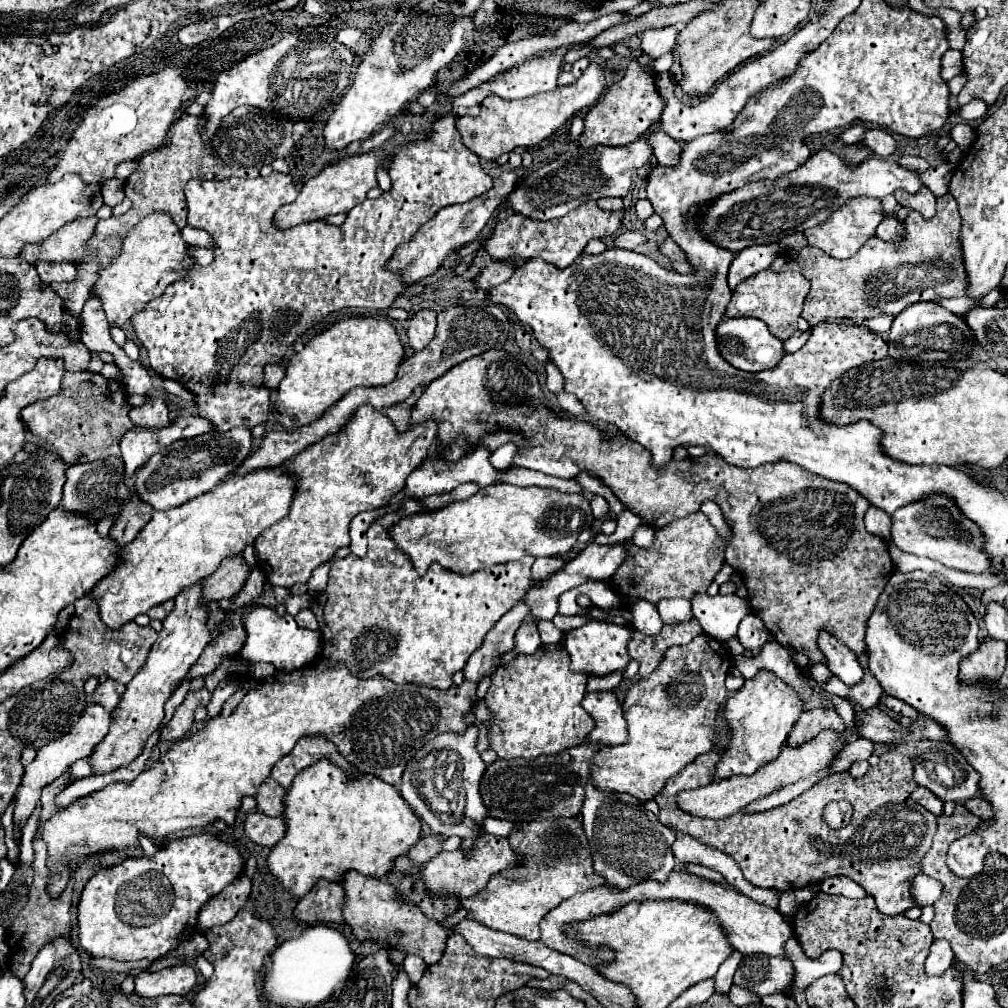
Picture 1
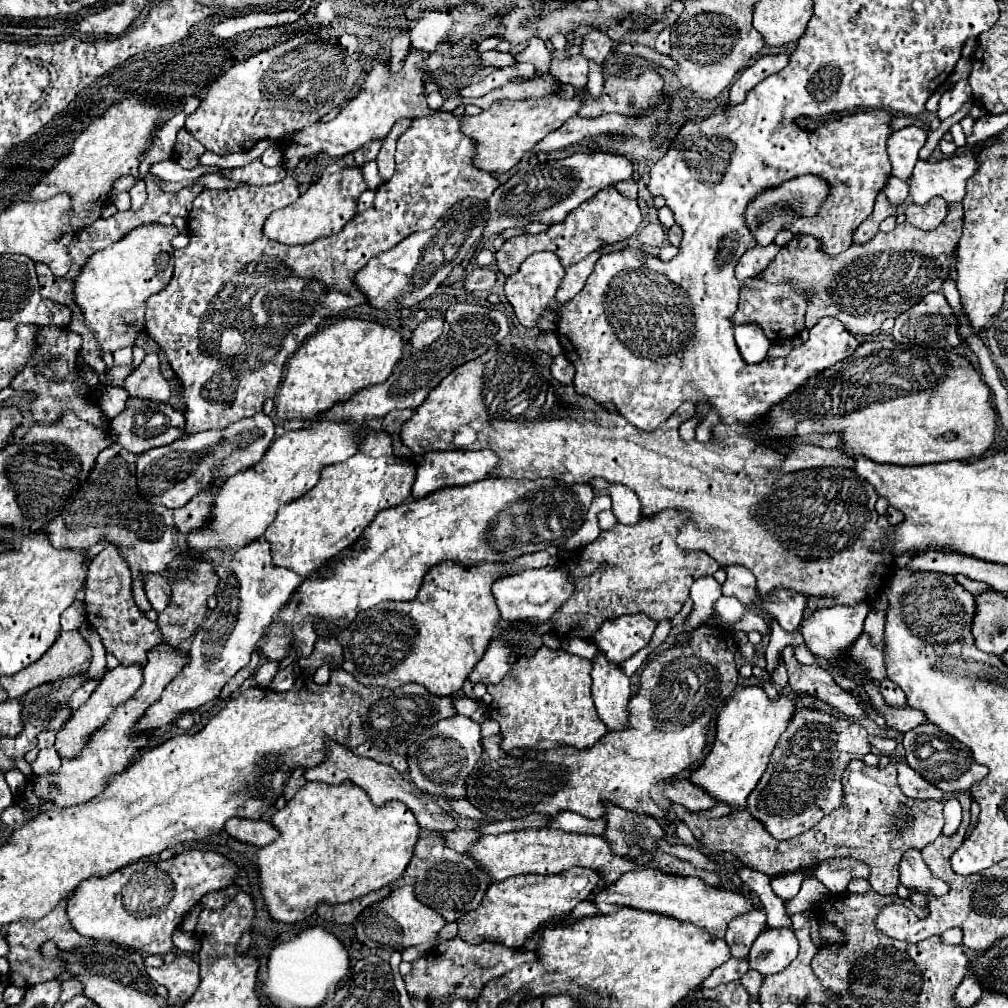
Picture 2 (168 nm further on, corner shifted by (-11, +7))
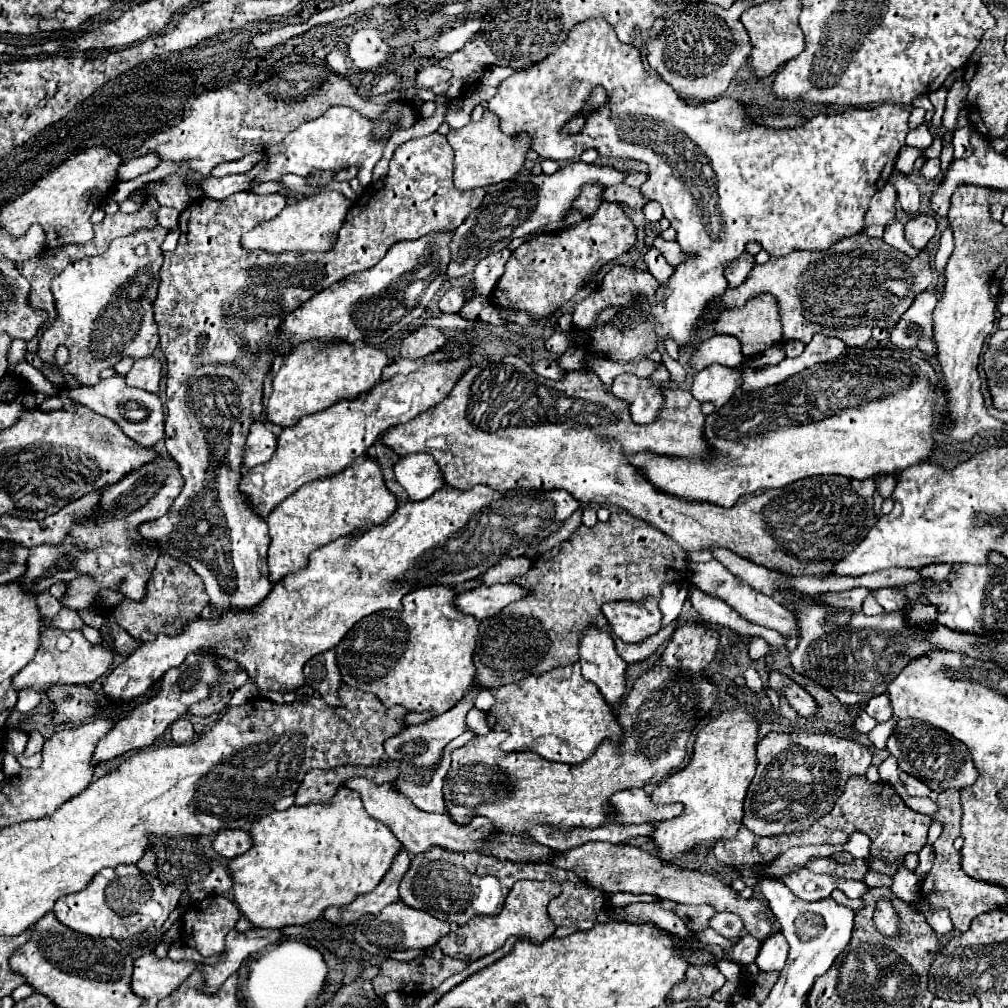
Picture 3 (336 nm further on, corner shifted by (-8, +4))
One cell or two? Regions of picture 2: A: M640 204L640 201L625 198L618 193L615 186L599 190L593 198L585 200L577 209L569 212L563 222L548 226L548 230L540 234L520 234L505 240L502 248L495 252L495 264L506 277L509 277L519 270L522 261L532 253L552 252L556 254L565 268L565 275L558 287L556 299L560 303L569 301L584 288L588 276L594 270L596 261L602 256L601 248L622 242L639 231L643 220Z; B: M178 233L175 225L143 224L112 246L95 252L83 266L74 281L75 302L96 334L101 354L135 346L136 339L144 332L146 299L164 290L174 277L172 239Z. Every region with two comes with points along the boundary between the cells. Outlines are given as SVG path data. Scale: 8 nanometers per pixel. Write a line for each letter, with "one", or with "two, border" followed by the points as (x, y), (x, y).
A: two, border (600, 249), (591, 251), (565, 269)
B: one

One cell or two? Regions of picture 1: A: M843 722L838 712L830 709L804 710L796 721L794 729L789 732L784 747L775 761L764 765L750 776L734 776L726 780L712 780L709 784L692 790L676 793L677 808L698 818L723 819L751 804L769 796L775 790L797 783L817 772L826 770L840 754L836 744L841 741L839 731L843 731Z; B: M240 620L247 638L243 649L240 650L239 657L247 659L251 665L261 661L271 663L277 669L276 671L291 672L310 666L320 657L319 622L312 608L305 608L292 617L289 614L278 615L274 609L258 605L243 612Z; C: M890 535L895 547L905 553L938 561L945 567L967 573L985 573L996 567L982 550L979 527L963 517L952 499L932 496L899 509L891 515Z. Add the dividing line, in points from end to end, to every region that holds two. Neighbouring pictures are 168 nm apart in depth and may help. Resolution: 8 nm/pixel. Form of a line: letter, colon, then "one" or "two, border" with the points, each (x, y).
A: two, border (838, 733), (833, 729), (824, 729), (799, 746), (784, 746)
B: two, border (294, 617), (294, 620), (301, 627), (317, 631)
C: one

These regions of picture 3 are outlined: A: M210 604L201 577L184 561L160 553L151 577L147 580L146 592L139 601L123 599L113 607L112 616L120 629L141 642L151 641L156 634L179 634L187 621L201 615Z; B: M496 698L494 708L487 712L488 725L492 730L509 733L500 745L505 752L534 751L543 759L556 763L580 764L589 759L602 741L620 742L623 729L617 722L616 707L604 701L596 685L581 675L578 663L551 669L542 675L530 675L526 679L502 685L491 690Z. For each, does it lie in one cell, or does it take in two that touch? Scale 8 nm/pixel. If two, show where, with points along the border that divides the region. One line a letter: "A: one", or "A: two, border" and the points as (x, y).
A: one
B: one

